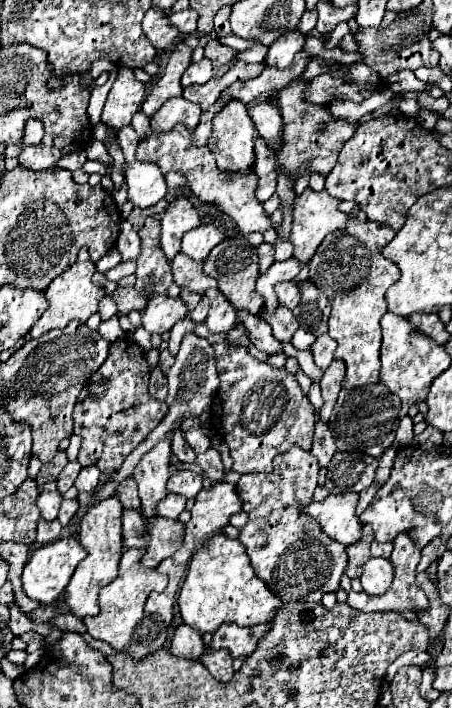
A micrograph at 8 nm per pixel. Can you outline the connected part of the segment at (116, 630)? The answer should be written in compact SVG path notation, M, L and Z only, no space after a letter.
M143 549L123 551L119 561L119 575L99 591L99 607L101 607L99 615L83 619L87 633L93 639L101 639L109 643L117 653L131 655L131 659L135 661L141 661L147 655L161 649L169 635L169 627L165 623L155 623L155 619L143 611L143 605L149 593L165 589L167 575L159 573L157 569L141 567L139 563L141 555L143 555Z

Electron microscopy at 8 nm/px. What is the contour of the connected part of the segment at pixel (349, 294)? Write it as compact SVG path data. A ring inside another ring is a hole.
M349 219L349 227L327 235L309 261L309 281L315 283L331 303L329 335L339 343L335 357L343 359L347 367L343 389L355 389L379 381L379 321L387 313L385 293L399 279L397 265L385 259L381 249L393 237L395 231L381 223L359 223L357 219Z

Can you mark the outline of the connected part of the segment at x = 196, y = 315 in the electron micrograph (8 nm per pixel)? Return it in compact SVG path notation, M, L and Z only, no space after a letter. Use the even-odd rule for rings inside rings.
M201 297L199 305L191 313L187 313L187 317L195 323L203 323L207 319L207 311L209 311L209 301L207 301L207 297Z

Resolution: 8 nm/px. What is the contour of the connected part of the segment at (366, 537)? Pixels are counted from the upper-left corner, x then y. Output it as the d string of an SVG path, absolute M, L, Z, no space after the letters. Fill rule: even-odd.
M363 525L363 535L361 535L361 539L359 539L357 543L353 543L353 545L347 547L349 559L347 559L347 571L345 571L345 573L347 573L351 579L361 575L363 563L371 557L371 553L369 553L371 541L373 541L373 531L371 531L369 525Z

